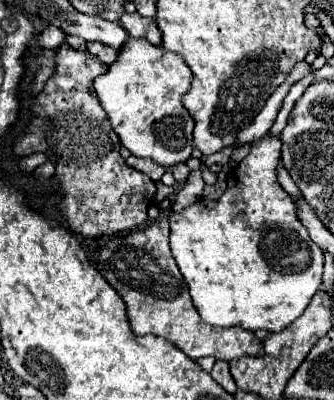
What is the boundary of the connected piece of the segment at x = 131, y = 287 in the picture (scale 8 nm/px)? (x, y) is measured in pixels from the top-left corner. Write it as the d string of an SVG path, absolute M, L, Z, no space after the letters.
M170 212L160 214L148 228L134 230L130 234L80 238L86 252L94 252L94 264L106 282L122 296L126 314L136 336L162 336L178 346L188 358L198 360L202 356L214 356L218 360L236 360L242 356L258 356L262 342L254 332L244 328L214 328L204 324L196 312L186 282L170 254L168 246L168 218Z

